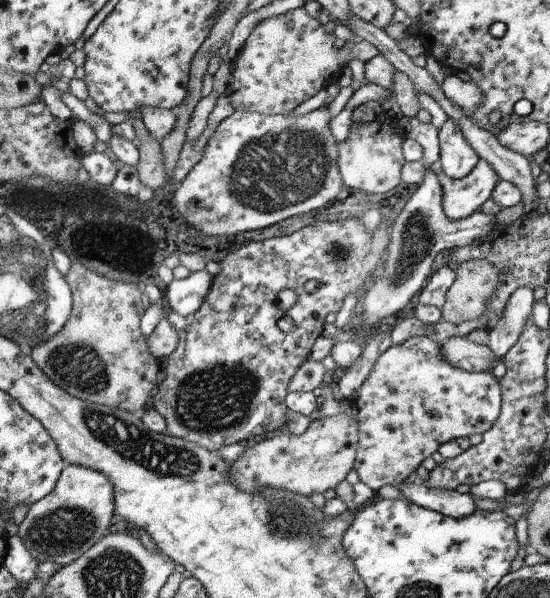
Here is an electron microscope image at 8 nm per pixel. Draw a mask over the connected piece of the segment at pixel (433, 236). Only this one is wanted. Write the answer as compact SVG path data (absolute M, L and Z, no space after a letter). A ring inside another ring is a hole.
M403 117L398 121L398 129L404 138L416 140L422 146L422 164L424 164L424 180L418 184L418 189L408 199L406 205L394 221L391 228L391 239L388 244L388 259L383 267L382 276L373 279L366 290L366 296L360 299L357 311L362 322L360 330L355 334L355 340L363 346L380 331L382 320L395 315L410 305L414 296L424 288L426 278L432 274L432 264L436 256L444 250L462 247L480 241L497 225L495 216L477 211L460 220L450 220L444 214L442 200L442 184L438 180L435 166L440 161L439 130L433 124L422 124L416 117Z

